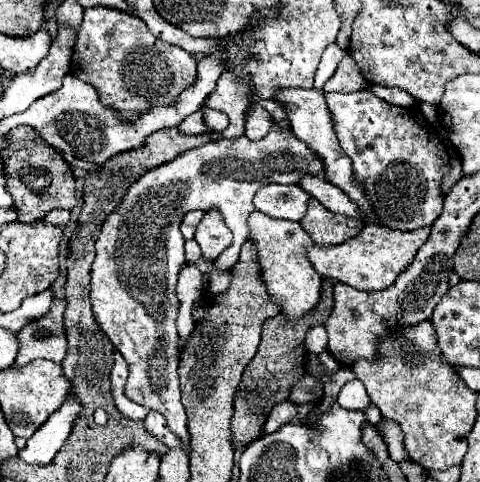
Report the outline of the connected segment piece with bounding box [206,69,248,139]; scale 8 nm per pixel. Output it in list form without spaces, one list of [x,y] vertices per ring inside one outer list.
[[[232,69],[224,71],[212,97],[206,99],[206,107],[224,111],[230,117],[224,139],[238,139],[244,135],[244,111],[248,107],[248,77],[238,77]]]

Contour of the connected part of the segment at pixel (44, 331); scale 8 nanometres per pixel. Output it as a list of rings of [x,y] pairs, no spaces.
[[[54,299],[52,309],[46,317],[28,323],[18,333],[20,349],[14,365],[22,367],[38,357],[62,363],[66,357],[66,333],[64,333],[64,309],[66,303]]]

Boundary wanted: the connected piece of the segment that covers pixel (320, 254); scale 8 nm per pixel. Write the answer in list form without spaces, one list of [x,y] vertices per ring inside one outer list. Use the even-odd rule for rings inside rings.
[[[366,223],[360,235],[354,239],[340,243],[336,247],[318,247],[312,245],[306,249],[306,255],[312,263],[312,267],[326,279],[340,281],[344,285],[350,285],[360,291],[380,291],[390,287],[398,273],[406,269],[408,263],[412,263],[414,253],[426,243],[430,235],[430,227],[420,227],[414,231],[394,231],[386,229],[384,225]]]

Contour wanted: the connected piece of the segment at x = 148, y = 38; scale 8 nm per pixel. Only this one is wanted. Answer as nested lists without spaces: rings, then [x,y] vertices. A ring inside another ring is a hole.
[[[92,7],[84,9],[70,73],[94,85],[100,101],[116,109],[124,123],[132,123],[152,105],[176,103],[178,95],[196,81],[196,59],[184,49],[152,35],[146,23],[136,15],[108,7]]]

